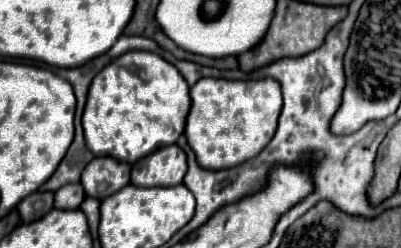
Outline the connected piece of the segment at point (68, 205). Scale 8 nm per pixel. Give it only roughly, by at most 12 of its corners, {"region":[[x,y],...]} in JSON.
{"region":[[79,182],[55,192],[55,206],[75,210],[85,198]]}

